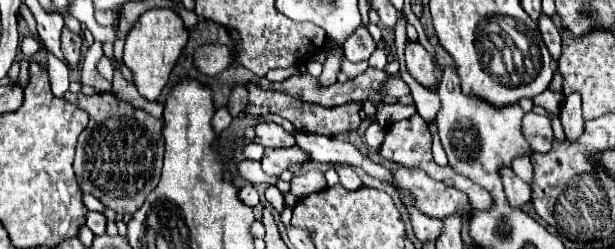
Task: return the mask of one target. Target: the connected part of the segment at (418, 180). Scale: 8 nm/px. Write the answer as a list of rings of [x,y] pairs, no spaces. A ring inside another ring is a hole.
[[[401,168],[395,172],[395,178],[401,188],[417,198],[417,208],[429,216],[445,218],[453,212],[461,212],[461,218],[469,218],[473,212],[469,198],[461,190],[447,188],[443,182],[429,178],[419,168]]]

